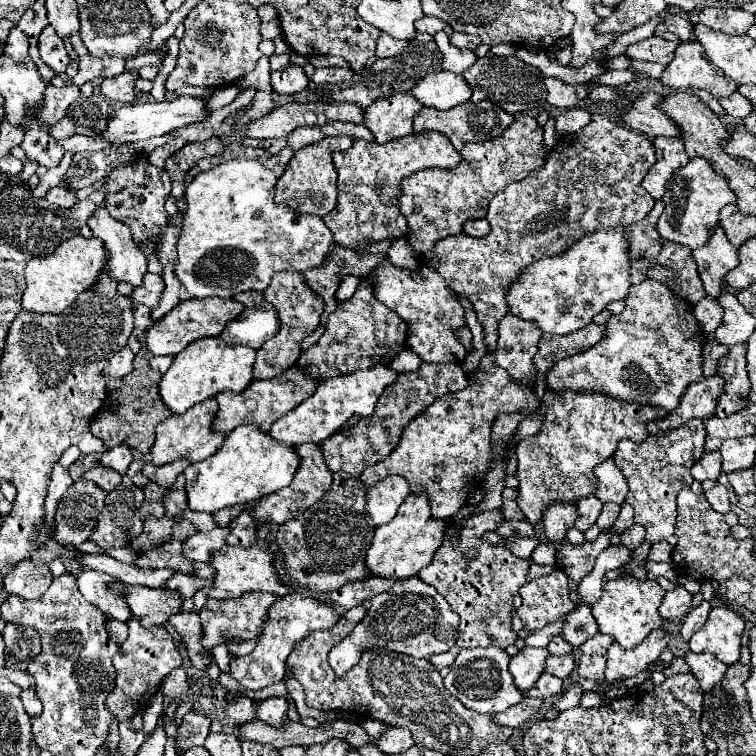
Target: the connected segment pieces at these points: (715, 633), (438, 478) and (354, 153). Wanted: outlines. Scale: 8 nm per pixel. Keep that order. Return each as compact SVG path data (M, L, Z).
M714 607L700 631L690 639L690 651L710 651L726 665L734 665L740 657L740 639L744 621L728 607Z
M484 355L480 369L468 375L468 387L438 397L404 429L398 447L380 463L362 471L360 481L372 487L386 475L402 475L414 495L426 493L434 519L450 519L466 503L468 495L482 485L490 465L490 427L500 411L522 411L530 415L538 407L536 393L522 389L494 363L494 355Z
M426 131L426 133L412 133L408 137L402 139L394 139L390 143L378 145L378 143L370 143L364 139L354 141L354 145L348 151L338 151L334 153L334 165L338 171L338 205L324 215L324 223L328 225L328 229L334 235L334 241L338 241L340 245L354 249L358 239L366 237L372 241L382 241L386 237L404 237L408 227L406 221L402 219L400 223L400 209L398 209L398 189L400 189L400 181L416 171L422 171L426 167L456 167L460 163L460 153L454 149L454 145L450 143L450 139L444 133L438 131Z

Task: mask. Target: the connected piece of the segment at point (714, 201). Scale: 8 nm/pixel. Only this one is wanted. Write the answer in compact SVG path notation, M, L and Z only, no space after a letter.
M694 157L690 163L682 169L678 169L672 179L666 183L666 193L662 197L666 201L664 213L658 219L658 233L674 243L688 245L692 249L706 245L706 239L710 239L712 231L720 225L718 213L724 205L734 203L734 193L730 193L730 187L718 173L714 173L710 161L704 157Z

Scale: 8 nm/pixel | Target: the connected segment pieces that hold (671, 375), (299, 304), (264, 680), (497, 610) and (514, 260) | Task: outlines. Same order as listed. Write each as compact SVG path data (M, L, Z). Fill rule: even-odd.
M646 279L630 287L626 309L610 317L604 337L594 347L548 369L546 391L606 393L622 403L662 407L672 413L680 405L686 387L704 379L704 343L706 333L692 317L692 305L678 301L666 285Z
M286 271L286 273L276 273L270 281L270 287L266 287L262 291L264 299L276 307L278 317L280 317L280 331L276 337L272 337L270 341L266 341L258 351L256 351L256 361L254 361L254 379L266 379L266 377L276 377L278 373L286 371L288 367L292 367L302 349L300 343L304 337L312 335L318 325L320 325L320 315L324 311L324 301L322 297L318 297L316 291L312 291L306 285L306 279L302 273L294 273L294 271Z
M288 593L286 597L280 597L270 609L266 623L262 627L262 633L258 635L258 643L252 653L244 657L236 657L230 661L230 673L232 677L246 689L260 691L268 685L274 685L284 679L286 673L286 657L294 649L298 641L308 637L314 631L330 629L340 619L338 611L332 609L328 603L308 595L308 593Z
M502 509L472 513L470 517L462 519L460 523L450 521L444 533L442 547L434 553L434 559L428 567L420 569L418 577L430 585L450 603L450 607L460 615L460 635L454 647L442 655L428 657L434 669L450 667L464 647L502 647L506 649L516 641L516 633L512 631L512 611L514 611L514 597L518 589L542 575L554 571L554 567L536 565L532 559L514 557L506 547L494 547L482 535L486 531L496 531L498 525L504 521ZM474 549L478 555L474 559L466 557L466 551Z
M594 113L592 123L588 123L584 129L580 129L572 137L558 139L558 145L552 149L542 169L536 169L522 181L516 181L496 193L496 197L490 201L486 217L492 227L486 237L472 239L466 233L444 237L442 241L438 241L438 245L434 245L434 251L426 253L424 263L444 277L458 301L462 297L470 301L484 329L484 343L488 351L494 351L498 345L498 321L508 313L506 295L510 291L510 285L518 279L518 275L522 275L522 269L534 265L540 259L564 253L566 249L570 249L570 245L586 237L586 233L596 233L598 229L610 227L630 227L632 223L638 223L640 217L646 217L650 213L650 209L654 207L654 197L650 197L650 193L646 193L640 183L654 161L656 149L646 135L620 127L608 117Z

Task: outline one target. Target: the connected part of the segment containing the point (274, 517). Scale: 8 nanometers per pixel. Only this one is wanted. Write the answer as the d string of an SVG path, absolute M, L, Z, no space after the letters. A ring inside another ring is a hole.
M298 445L298 447L294 447L294 451L302 461L300 461L300 467L298 467L292 483L288 487L284 487L282 491L262 497L250 511L254 515L254 519L258 521L258 525L274 525L274 527L284 525L286 521L302 515L308 507L312 507L330 489L332 471L326 469L320 445ZM328 471L330 471L330 475L328 475Z

